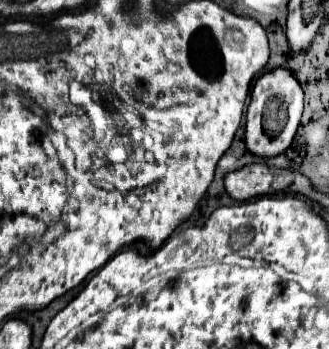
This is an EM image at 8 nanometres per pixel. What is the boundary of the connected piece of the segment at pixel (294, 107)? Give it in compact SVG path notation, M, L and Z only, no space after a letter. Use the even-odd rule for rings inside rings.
M275 67L259 75L251 89L251 101L247 109L247 127L245 127L247 149L261 157L273 157L283 153L295 137L301 113L303 113L303 89L293 71L289 71L287 67Z

